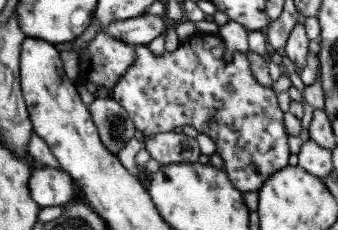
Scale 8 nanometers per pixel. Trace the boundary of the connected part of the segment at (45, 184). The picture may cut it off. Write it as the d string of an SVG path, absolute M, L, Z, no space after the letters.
M36 166L30 171L27 188L39 208L65 206L72 202L75 184L61 169Z

